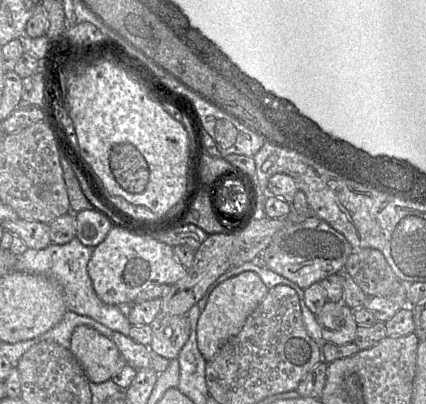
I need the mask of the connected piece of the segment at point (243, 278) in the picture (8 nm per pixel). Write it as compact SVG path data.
M246 271L224 281L211 292L196 325L197 347L206 363L217 355L226 342L238 334L268 290L255 272Z

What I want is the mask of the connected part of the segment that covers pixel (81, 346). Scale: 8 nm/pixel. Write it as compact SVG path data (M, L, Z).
M89 326L75 328L69 350L92 383L110 380L127 365L113 340Z

